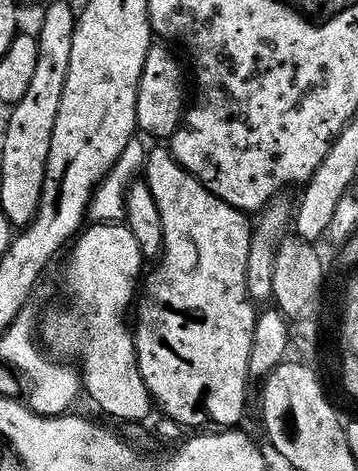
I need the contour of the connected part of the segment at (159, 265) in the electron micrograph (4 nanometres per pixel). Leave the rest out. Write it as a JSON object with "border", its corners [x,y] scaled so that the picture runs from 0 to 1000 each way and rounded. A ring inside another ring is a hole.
{"border":[[[466,312],[458,314],[422,314],[411,316],[402,344],[397,350],[397,378],[419,395],[419,412],[430,412],[430,429],[441,429],[441,454],[453,454],[453,514],[458,516],[458,529],[450,531],[441,550],[433,554],[425,580],[411,586],[399,597],[397,609],[385,620],[385,643],[377,648],[380,654],[380,688],[374,679],[374,720],[380,726],[380,775],[385,786],[397,794],[397,811],[408,811],[408,828],[425,841],[433,864],[450,866],[475,890],[492,900],[570,900],[559,904],[581,904],[595,892],[595,902],[603,904],[659,904],[670,890],[682,883],[682,839],[693,832],[693,813],[698,813],[698,800],[693,796],[693,762],[698,760],[698,726],[709,718],[709,684],[715,682],[715,667],[721,660],[718,648],[693,631],[693,618],[687,616],[687,539],[698,531],[698,497],[704,495],[704,476],[698,473],[696,461],[684,452],[673,450],[670,444],[642,437],[631,429],[620,429],[620,420],[609,420],[598,412],[587,412],[587,403],[575,403],[575,395],[564,395],[564,386],[553,386],[553,378],[542,378],[525,367],[525,363],[506,352],[503,346],[480,331],[478,321]]]}

